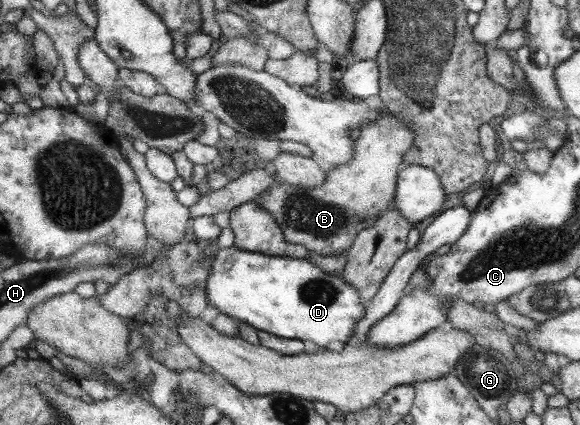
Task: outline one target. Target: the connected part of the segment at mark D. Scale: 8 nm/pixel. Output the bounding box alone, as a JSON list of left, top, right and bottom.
[205,247,366,349]

